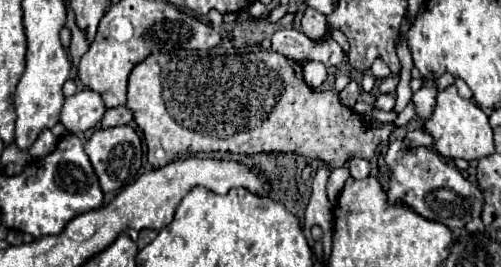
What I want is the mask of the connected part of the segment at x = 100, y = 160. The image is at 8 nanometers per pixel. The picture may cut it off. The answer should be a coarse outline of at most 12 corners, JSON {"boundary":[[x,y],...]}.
{"boundary":[[128,125],[84,145],[104,193],[132,183],[142,143]]}

